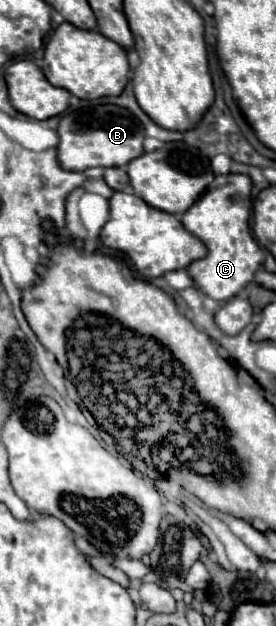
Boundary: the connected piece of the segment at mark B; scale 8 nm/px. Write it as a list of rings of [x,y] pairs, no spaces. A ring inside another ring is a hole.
[[[90,105],[78,111],[62,115],[58,123],[58,163],[68,171],[84,171],[88,167],[122,167],[130,159],[136,159],[144,153],[144,127],[138,119],[116,105]]]

